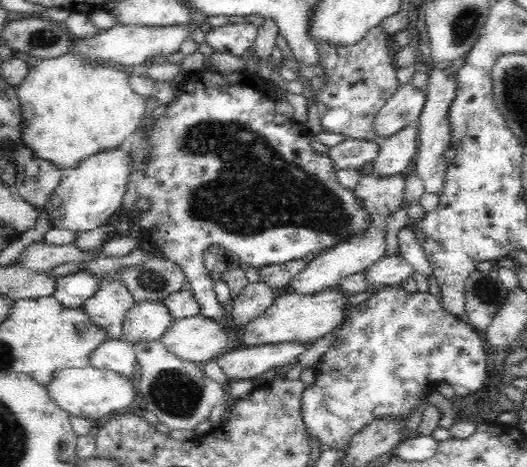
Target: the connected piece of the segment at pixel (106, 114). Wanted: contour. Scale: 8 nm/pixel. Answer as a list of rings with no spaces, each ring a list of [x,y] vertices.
[[[69,51],[68,54],[62,54],[58,58],[45,58],[40,60],[35,67],[30,69],[28,76],[24,82],[17,88],[18,101],[20,102],[21,117],[23,118],[23,141],[27,143],[28,150],[32,150],[36,154],[36,158],[43,158],[44,161],[51,162],[52,165],[59,167],[61,170],[70,170],[76,168],[80,161],[91,157],[93,154],[101,153],[101,151],[114,150],[117,146],[122,145],[122,141],[143,123],[147,122],[145,114],[145,99],[137,95],[129,85],[129,70],[114,65],[96,66],[90,60],[80,58],[76,51]]]

